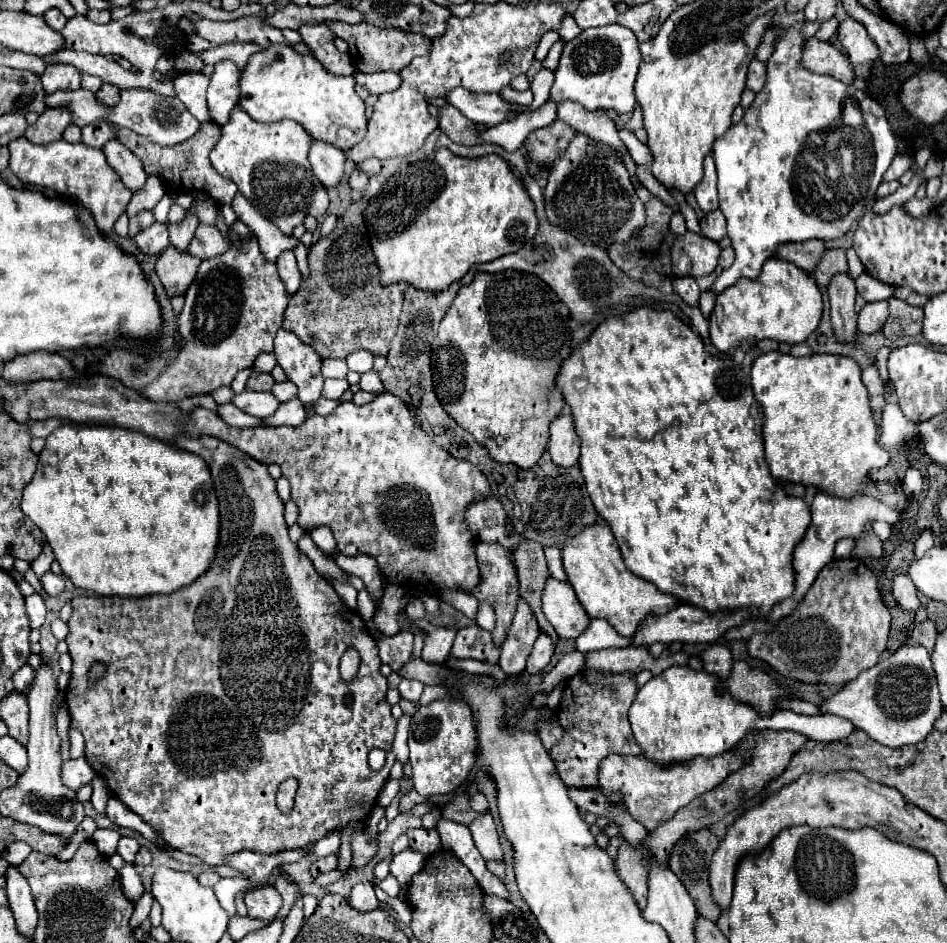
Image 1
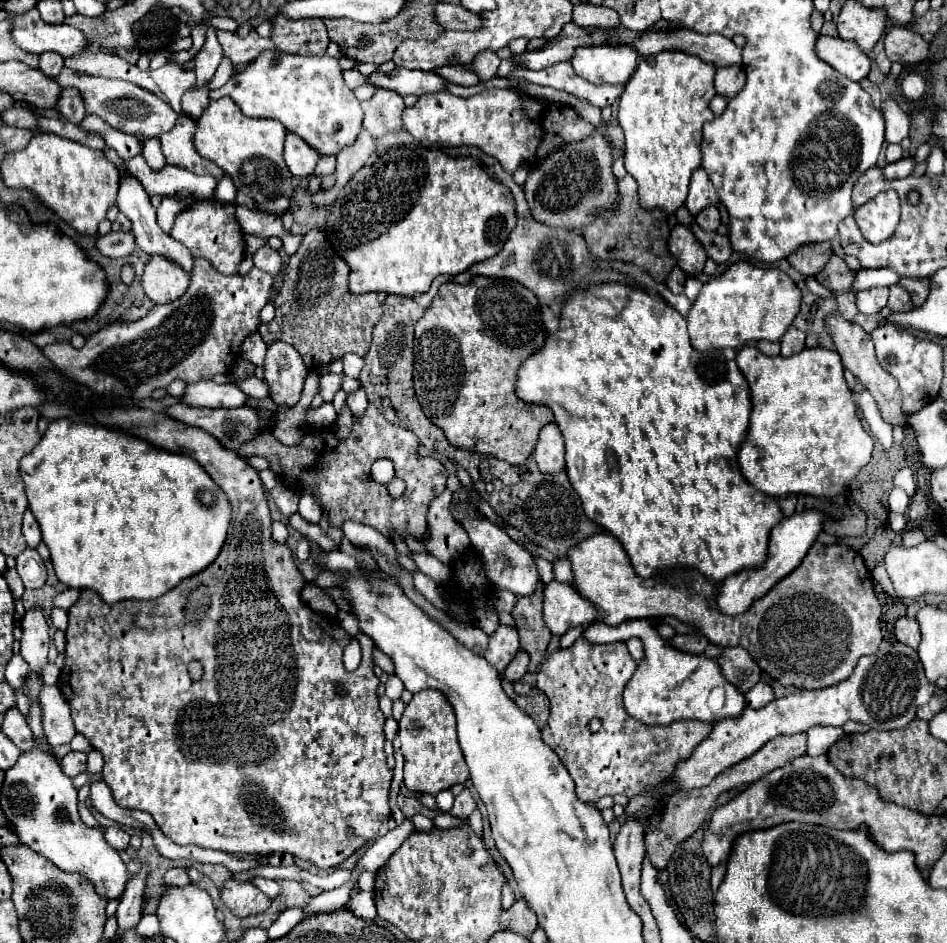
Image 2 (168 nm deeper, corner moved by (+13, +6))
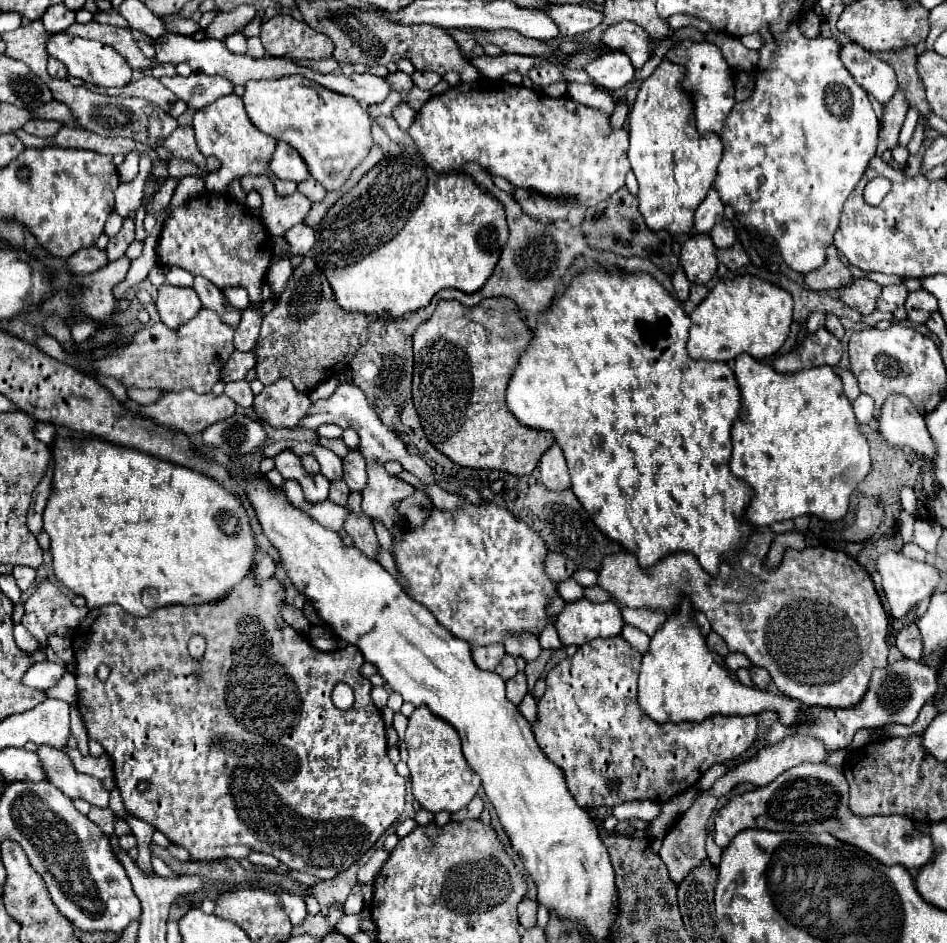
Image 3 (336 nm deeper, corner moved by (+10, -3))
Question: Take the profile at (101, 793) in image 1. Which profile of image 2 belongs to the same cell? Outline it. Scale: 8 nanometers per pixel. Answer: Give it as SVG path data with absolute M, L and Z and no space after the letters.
M92 750L88 754L88 766L86 766L86 774L88 774L88 784L96 782L96 780L102 780L102 756Z

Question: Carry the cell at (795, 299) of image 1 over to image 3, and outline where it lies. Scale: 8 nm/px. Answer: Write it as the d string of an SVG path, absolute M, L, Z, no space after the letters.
M743 275L735 279L719 281L709 295L691 311L691 329L687 339L687 353L691 359L733 361L739 353L749 353L755 359L775 355L793 323L793 299L791 295L759 277Z

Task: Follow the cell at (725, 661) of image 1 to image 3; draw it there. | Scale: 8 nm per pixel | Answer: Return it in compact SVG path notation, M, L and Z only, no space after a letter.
M753 667L751 669L751 677L755 681L755 687L759 687L759 689L767 689L767 685L771 683L769 673L765 669L759 669L759 667Z

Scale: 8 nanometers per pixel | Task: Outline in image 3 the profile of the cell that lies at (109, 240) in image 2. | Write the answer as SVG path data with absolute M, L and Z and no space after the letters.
M89 247L89 249L83 249L83 251L77 251L75 255L71 255L67 259L67 269L71 273L77 273L77 275L83 275L83 273L93 273L101 267L107 265L107 259L105 259L105 253L97 247Z

